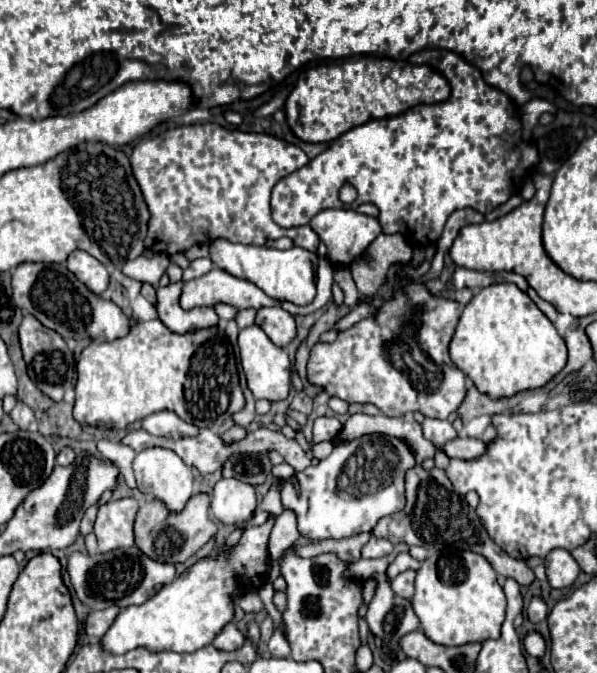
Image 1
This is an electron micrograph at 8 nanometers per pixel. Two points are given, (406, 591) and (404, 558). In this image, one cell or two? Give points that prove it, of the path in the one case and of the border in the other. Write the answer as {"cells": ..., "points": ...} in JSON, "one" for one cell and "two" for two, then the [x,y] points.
{"cells":"two","points":[[391,581],[394,580],[394,578],[396,578],[398,574],[401,574],[406,570],[412,569],[417,571]]}

